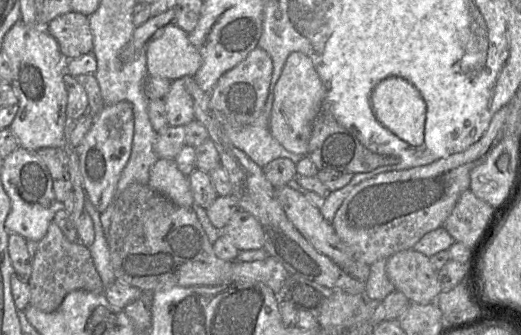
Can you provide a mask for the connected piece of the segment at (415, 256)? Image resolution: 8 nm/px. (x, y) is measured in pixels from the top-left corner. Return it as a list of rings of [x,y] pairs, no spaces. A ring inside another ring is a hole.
[[[414,249],[403,250],[387,258],[386,273],[394,289],[402,292],[409,300],[409,305],[430,304],[442,292],[438,271],[434,269],[429,257]]]

